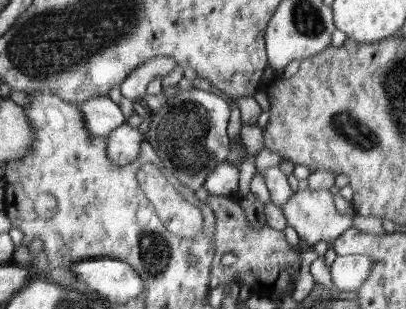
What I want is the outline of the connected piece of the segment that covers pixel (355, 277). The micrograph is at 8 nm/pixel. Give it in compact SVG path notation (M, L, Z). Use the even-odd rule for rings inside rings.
M337 255L329 267L331 281L339 291L359 291L369 279L373 263L371 255Z

